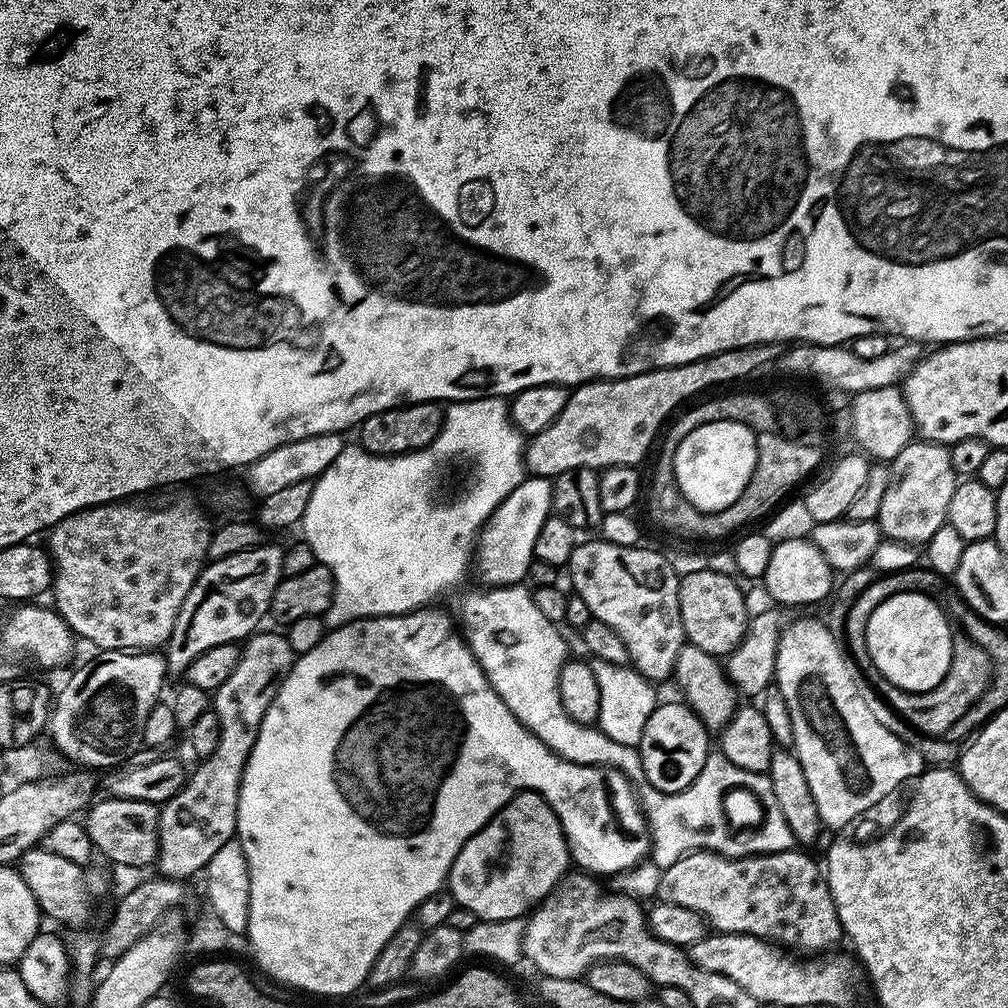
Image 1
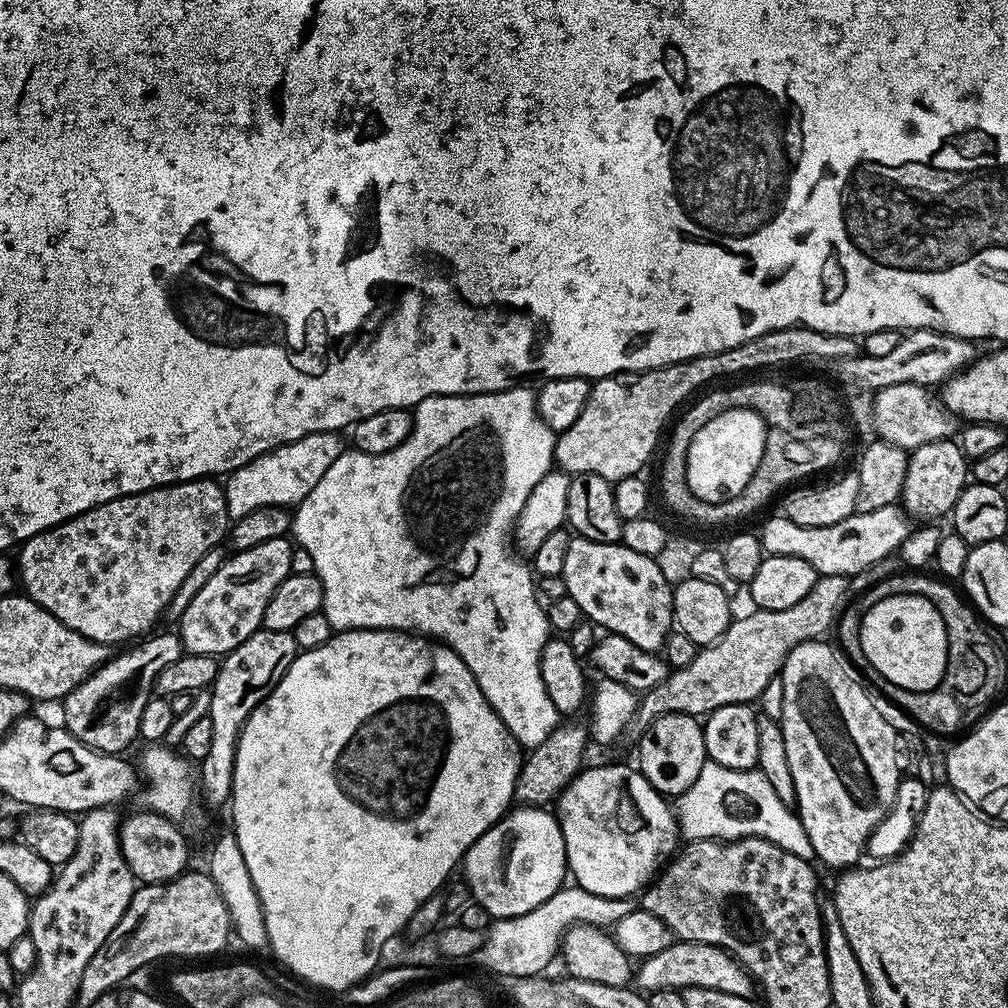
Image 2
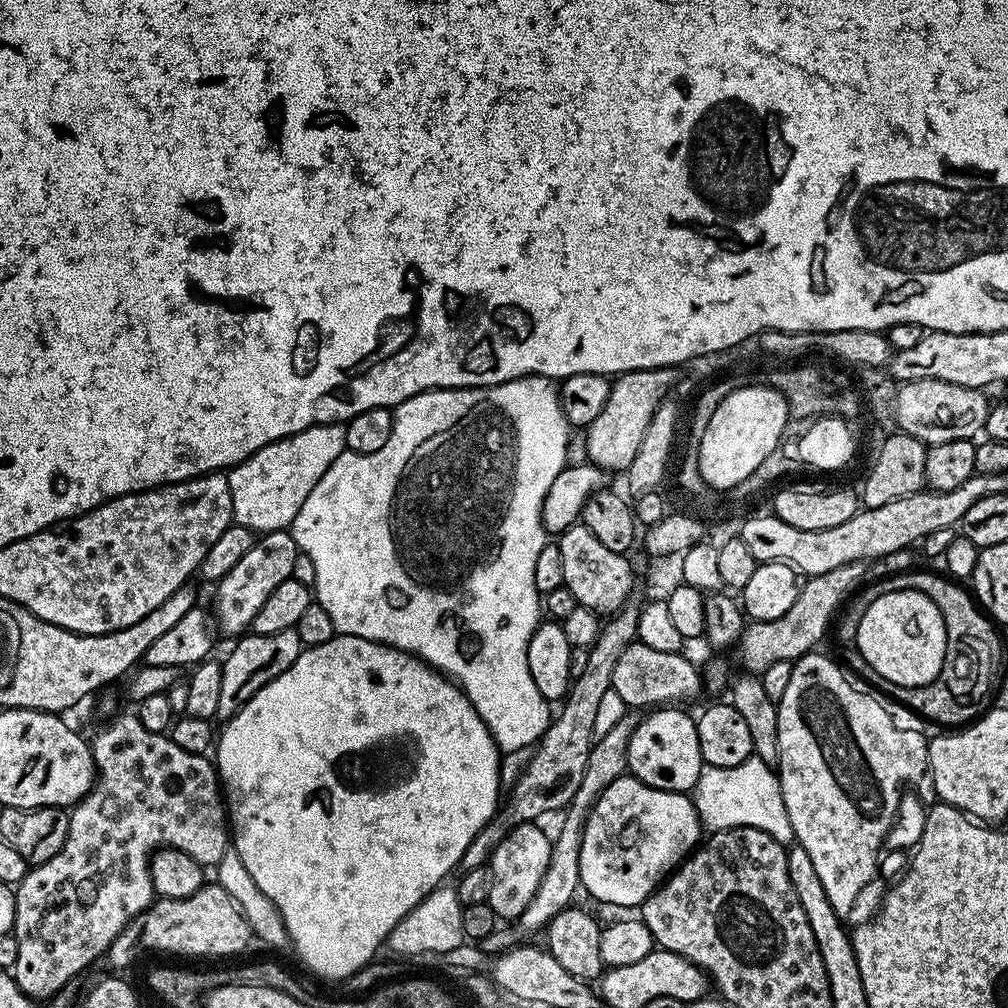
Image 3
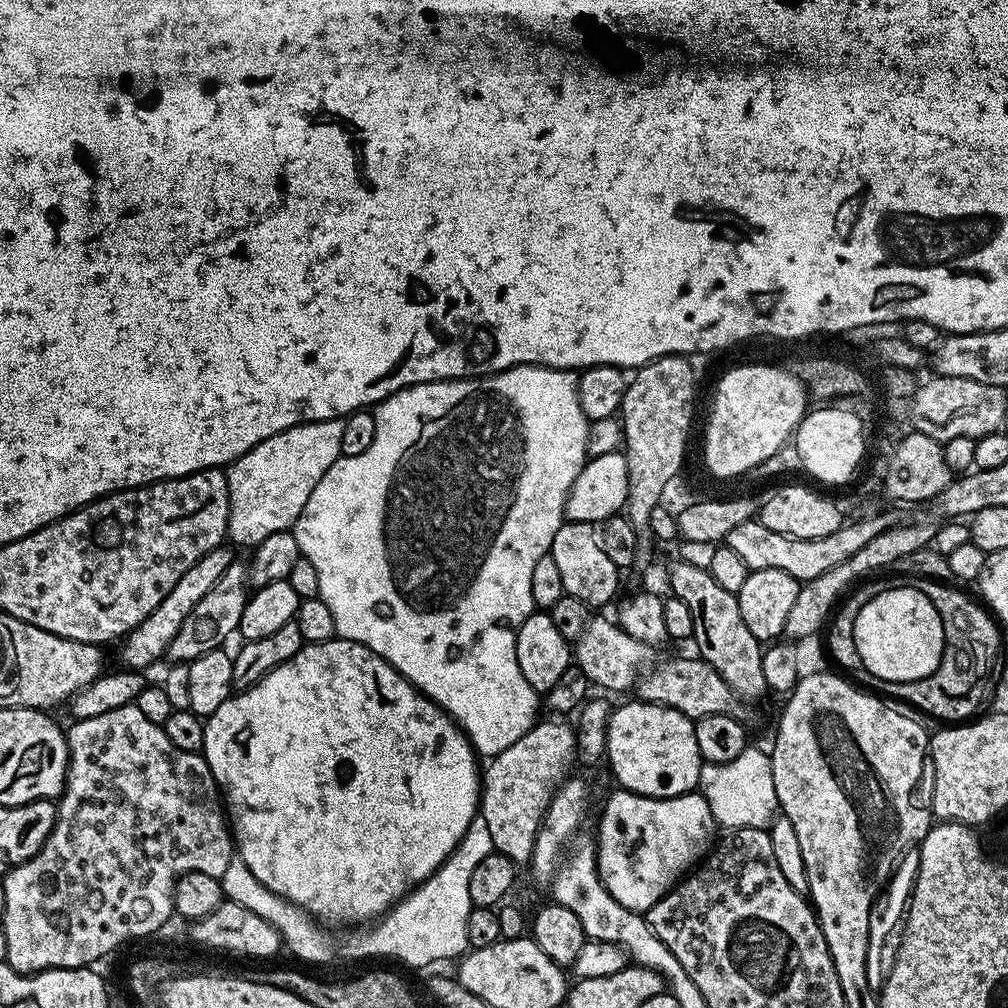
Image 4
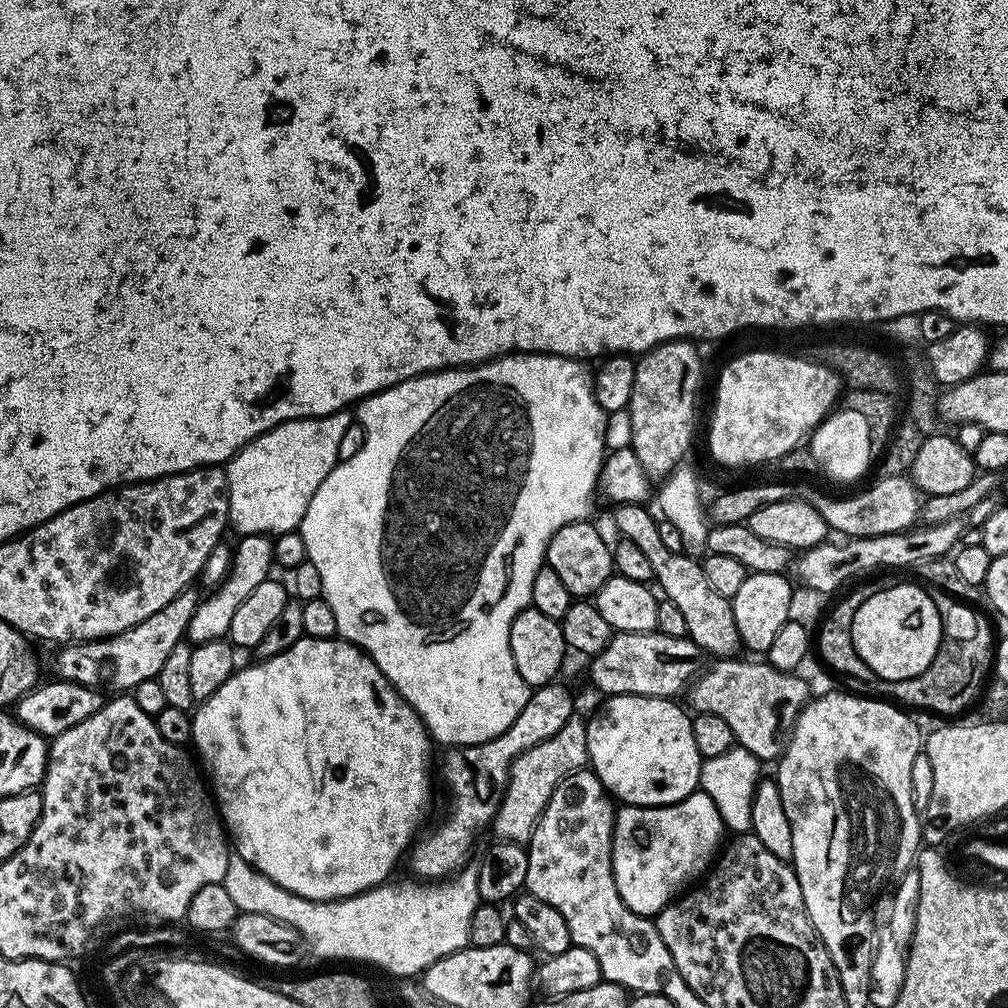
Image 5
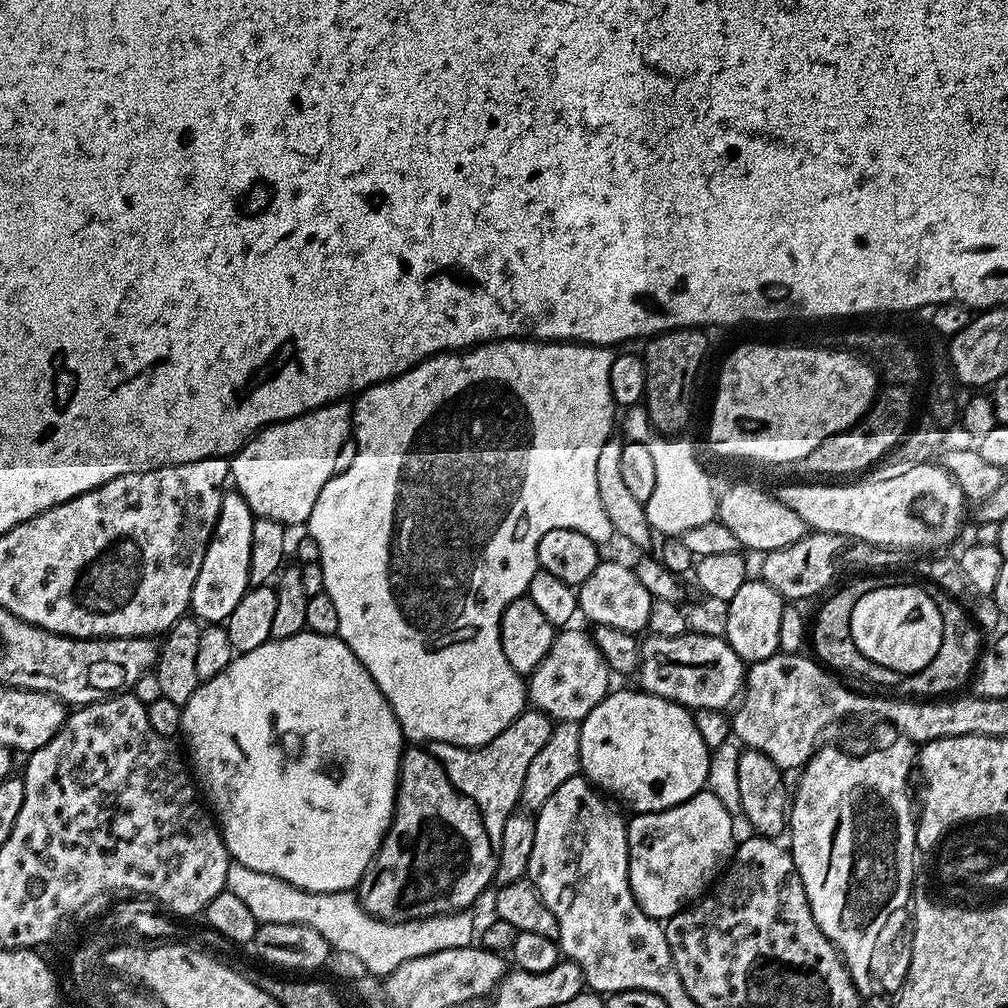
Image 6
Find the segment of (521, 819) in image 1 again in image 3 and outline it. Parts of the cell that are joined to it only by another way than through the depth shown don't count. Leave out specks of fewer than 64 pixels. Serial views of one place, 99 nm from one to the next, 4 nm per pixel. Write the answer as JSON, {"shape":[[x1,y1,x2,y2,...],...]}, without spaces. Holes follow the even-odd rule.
{"shape":[[535,823,518,825,507,838,492,852,490,857,490,871,492,873,492,885,488,895,488,905,496,912,497,917,505,921,512,922,515,916,520,916,528,907,532,900,537,899,536,891,538,882,542,882,542,874,546,874,546,866,550,866,550,854,552,853,552,840,542,829,536,828]]}

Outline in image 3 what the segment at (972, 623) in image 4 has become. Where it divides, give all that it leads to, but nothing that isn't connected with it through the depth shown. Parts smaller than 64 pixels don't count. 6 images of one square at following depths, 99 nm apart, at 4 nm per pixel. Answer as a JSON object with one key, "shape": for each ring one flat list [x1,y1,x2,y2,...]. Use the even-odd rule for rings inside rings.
{"shape":[[900,572,896,580,892,576,884,576,882,581,888,590,895,589,898,585,902,590,926,594,926,598,930,598,930,602,938,606,942,622,946,626,946,654,938,678,917,688,905,688,903,707,908,707,910,711,917,712,936,724,964,726,975,721,985,711,984,703,991,692,993,695,998,680,996,671,1000,668,1000,640,996,637,997,629,993,621,982,611,971,591,947,575]]}

